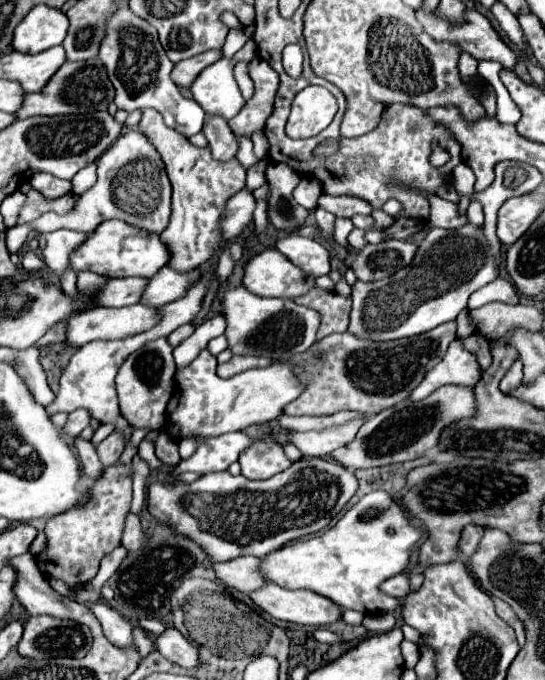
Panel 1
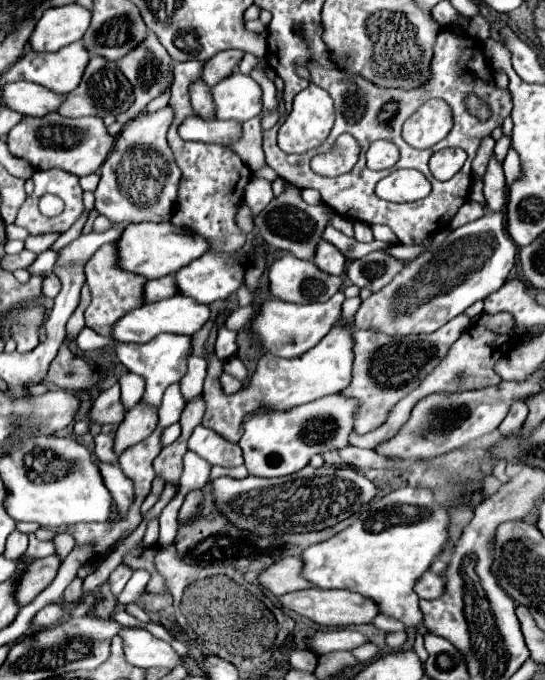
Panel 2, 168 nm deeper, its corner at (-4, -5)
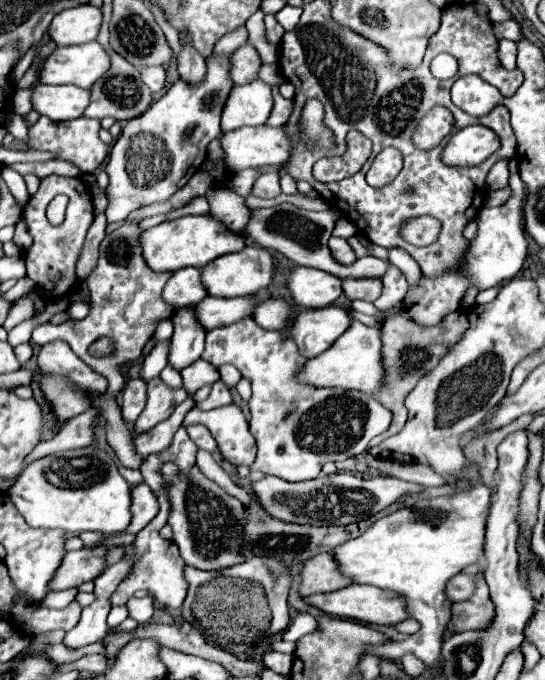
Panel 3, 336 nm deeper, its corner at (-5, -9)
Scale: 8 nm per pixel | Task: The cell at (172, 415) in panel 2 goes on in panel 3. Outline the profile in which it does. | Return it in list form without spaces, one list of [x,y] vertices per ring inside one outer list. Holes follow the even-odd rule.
[[[165,366],[165,368],[161,370],[161,380],[163,380],[167,386],[171,386],[171,388],[179,388],[179,386],[183,386],[183,378],[181,378],[181,374],[179,374],[177,370],[173,370],[171,366]]]

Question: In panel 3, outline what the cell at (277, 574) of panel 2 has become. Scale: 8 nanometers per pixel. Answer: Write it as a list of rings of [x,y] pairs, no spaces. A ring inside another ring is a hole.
[[[319,554],[305,560],[299,576],[301,576],[299,582],[301,596],[309,596],[317,592],[335,592],[351,584],[351,580],[347,580],[345,576],[339,576],[339,572],[335,570],[335,560],[331,560],[329,554]]]

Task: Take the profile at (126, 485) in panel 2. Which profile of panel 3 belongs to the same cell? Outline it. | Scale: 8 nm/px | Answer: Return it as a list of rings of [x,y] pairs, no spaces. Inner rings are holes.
[[[137,484],[131,488],[131,524],[119,534],[137,534],[149,524],[149,520],[159,512],[159,504],[147,484]]]

